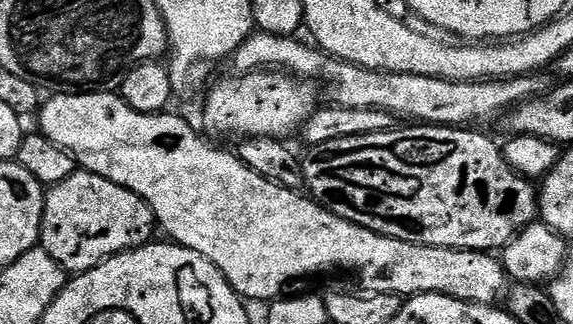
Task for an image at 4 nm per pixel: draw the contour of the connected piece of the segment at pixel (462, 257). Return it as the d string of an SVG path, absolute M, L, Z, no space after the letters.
M115 91L55 93L48 97L51 98L39 109L38 132L70 153L86 172L101 175L145 199L158 228L164 229L174 244L183 245L209 259L209 263L221 271L240 298L248 302L270 303L284 292L282 289L290 281L319 273L322 269L352 269L356 279L363 284L364 294L391 293L400 299L436 293L474 305L495 305L498 297L500 300L508 288L509 278L498 256L472 249L405 243L401 239L369 231L357 223L349 223L324 209L310 196L298 197L300 194L294 189L261 179L261 175L245 167L234 152L226 153L215 145L207 145L208 138L198 128L195 130L185 118L172 111L142 113L129 108Z

